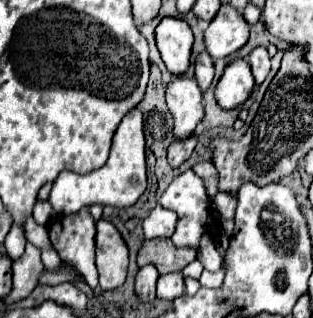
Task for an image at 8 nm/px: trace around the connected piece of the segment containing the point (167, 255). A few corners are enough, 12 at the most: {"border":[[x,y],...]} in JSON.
{"border":[[170,238],[146,240],[138,266],[154,264],[160,274],[178,272],[196,260],[192,248]]}

